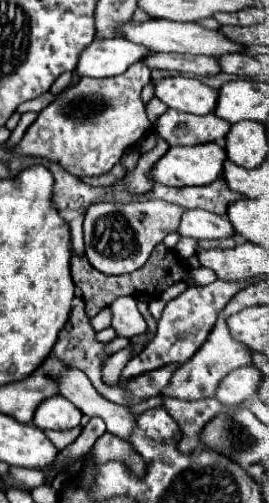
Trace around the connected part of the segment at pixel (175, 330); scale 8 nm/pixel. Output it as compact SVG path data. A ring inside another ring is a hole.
M215 280L213 284L207 286L189 286L183 294L179 294L177 298L173 298L171 302L167 302L163 316L157 324L157 334L155 338L143 348L141 354L137 354L135 358L129 360L129 364L123 368L121 372L121 380L127 380L131 376L161 368L165 364L183 364L187 362L207 340L211 328L215 326L215 320L221 312L221 308L225 308L225 304L231 300L231 296L235 296L241 288L245 288L249 282L245 284L237 284L237 282L223 282L223 280Z

